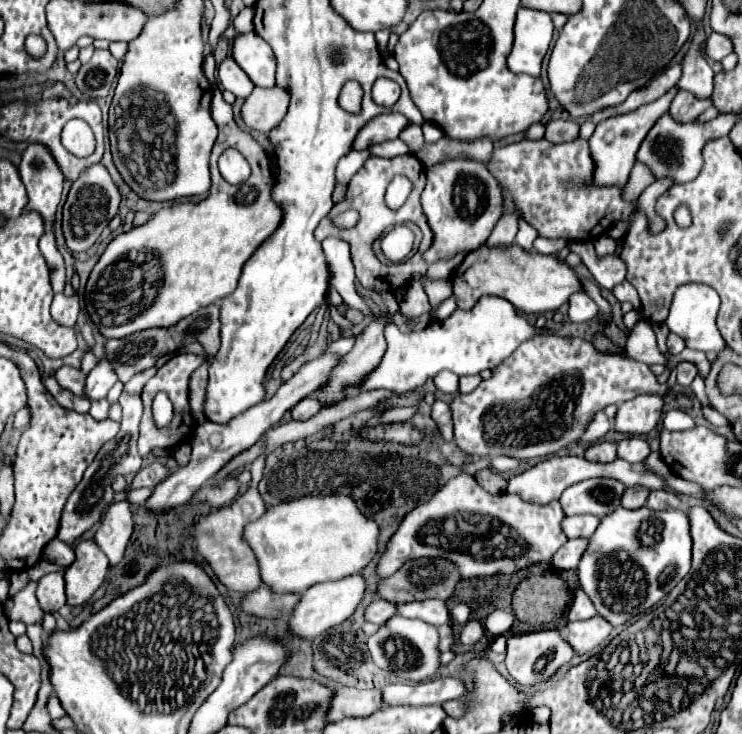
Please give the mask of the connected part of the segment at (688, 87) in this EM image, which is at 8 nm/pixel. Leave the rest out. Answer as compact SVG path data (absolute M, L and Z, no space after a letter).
M698 26L694 42L690 46L690 52L686 54L684 62L682 62L682 78L678 82L680 90L686 90L690 94L694 94L698 100L708 100L712 96L712 68L708 66L704 54L702 54L702 44L704 44L706 36L702 32L702 28Z

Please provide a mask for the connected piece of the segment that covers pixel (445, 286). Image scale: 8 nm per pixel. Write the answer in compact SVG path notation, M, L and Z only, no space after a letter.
M436 280L436 282L424 282L424 290L428 294L428 300L432 308L438 308L446 298L452 296L450 292L450 280Z

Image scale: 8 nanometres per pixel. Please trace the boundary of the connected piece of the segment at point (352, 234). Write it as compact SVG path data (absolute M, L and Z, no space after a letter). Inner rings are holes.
M404 154L404 156L394 156L394 158L378 158L378 156L372 156L366 160L366 164L352 176L350 184L348 184L348 190L346 190L346 196L340 204L334 204L334 208L330 210L330 218L334 218L336 214L344 212L344 210L358 210L360 212L360 222L356 224L356 228L352 230L338 230L330 224L330 236L336 236L336 238L342 238L350 244L350 252L352 252L352 264L354 264L354 270L356 270L356 280L370 292L392 292L396 288L402 288L410 282L410 278L414 274L420 274L420 270L424 270L424 262L420 258L420 254L424 250L428 250L432 246L432 232L430 232L430 226L426 222L426 216L422 212L422 206L420 206L420 192L412 192L412 196L408 198L408 202L398 208L398 210L390 210L386 204L384 204L384 192L386 192L386 186L390 184L392 180L392 166L408 166L406 170L406 176L410 180L418 180L414 176L418 176L418 172L424 172L422 164L418 162L418 158L414 154ZM404 222L414 222L420 226L422 234L424 234L424 240L420 244L420 250L418 250L418 256L412 256L412 258L406 262L406 264L400 264L400 266L388 266L384 262L380 262L376 258L376 254L372 252L372 244L378 240L378 236L382 232L386 232L388 228L392 228L394 224L404 224Z

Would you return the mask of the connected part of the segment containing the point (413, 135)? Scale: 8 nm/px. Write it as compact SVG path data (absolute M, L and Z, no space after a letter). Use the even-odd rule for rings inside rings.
M408 124L408 126L402 130L402 136L400 136L400 138L410 146L412 152L416 152L416 150L424 144L424 140L422 140L422 130L420 130L418 124Z

